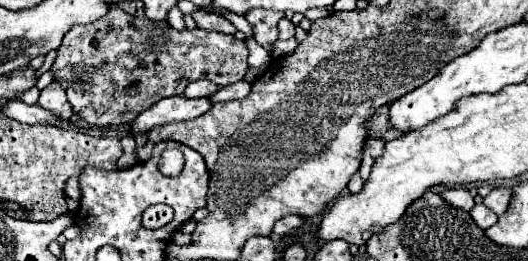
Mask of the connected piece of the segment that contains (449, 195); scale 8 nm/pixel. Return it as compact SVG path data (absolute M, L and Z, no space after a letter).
M467 187L445 189L445 191L441 191L441 197L443 197L449 205L453 205L453 207L457 207L457 209L463 209L463 211L469 211L469 209L475 205L473 195L469 193Z

